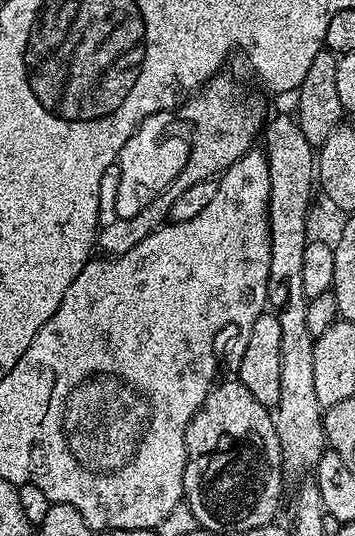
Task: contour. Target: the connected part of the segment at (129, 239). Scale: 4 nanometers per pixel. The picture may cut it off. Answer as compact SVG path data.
M217 74L208 80L198 92L186 97L181 108L181 116L191 126L191 152L188 154L188 162L172 184L163 192L156 194L148 205L138 211L135 217L124 220L111 218L107 224L104 223L97 233L97 244L104 248L108 257L125 254L125 250L133 250L141 238L153 234L157 229L168 223L171 204L189 186L197 186L197 182L218 177L237 158L241 158L247 152L252 151L255 135L260 135L259 112L250 108L245 101L239 97L239 88L224 74Z

